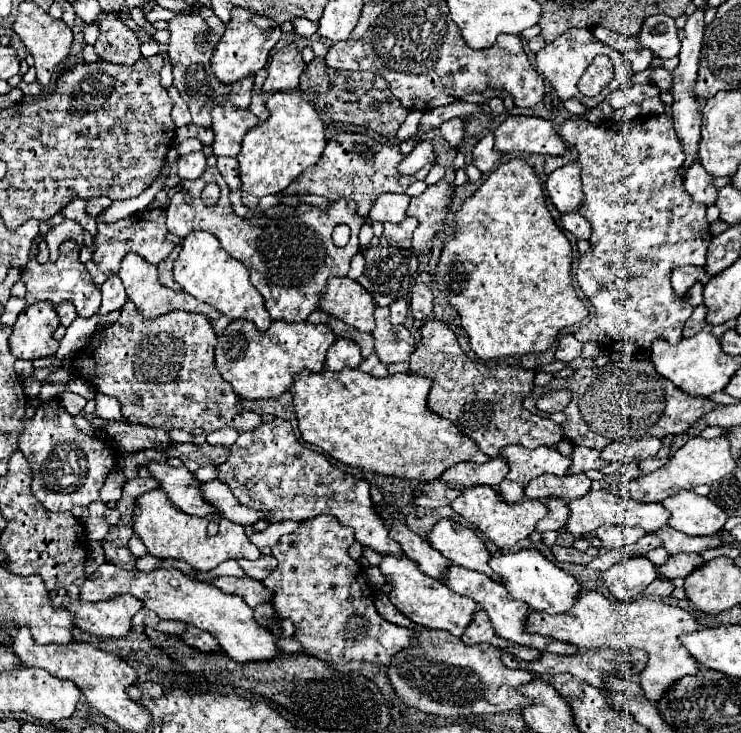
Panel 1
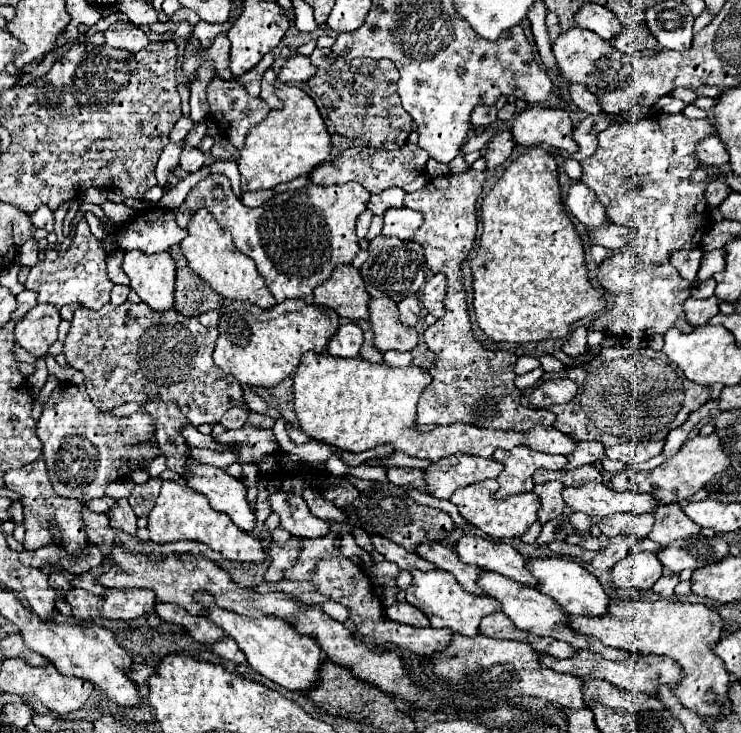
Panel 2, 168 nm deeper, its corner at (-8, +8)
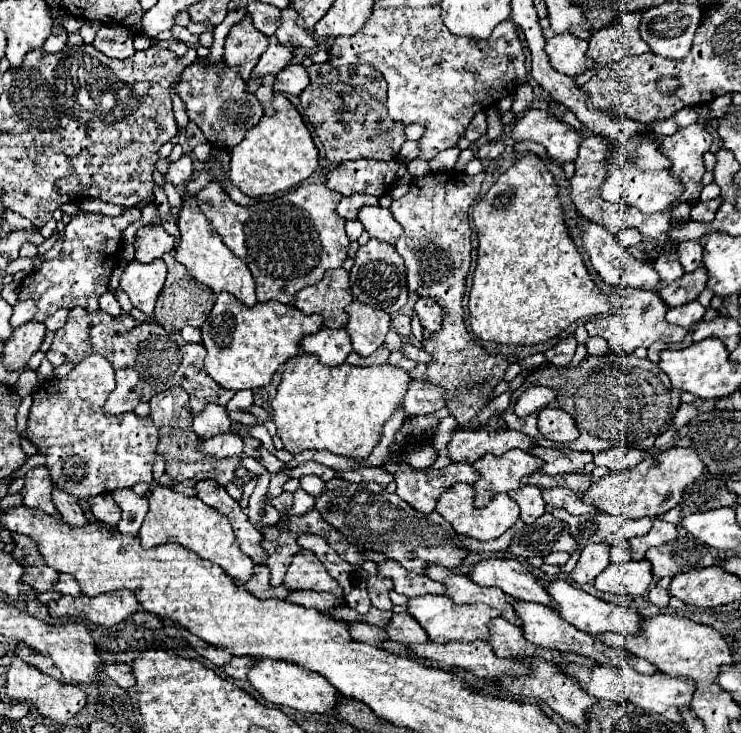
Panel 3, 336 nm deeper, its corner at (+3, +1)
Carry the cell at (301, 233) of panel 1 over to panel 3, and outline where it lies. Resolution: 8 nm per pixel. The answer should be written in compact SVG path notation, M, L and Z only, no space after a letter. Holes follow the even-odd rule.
M208 183L206 189L196 193L200 209L226 247L248 265L256 281L258 301L262 303L272 299L292 303L300 289L316 285L328 269L338 269L348 259L346 221L336 215L340 199L340 193L316 183L302 183L294 191L288 191L286 199L276 197L248 207L234 203L218 183Z

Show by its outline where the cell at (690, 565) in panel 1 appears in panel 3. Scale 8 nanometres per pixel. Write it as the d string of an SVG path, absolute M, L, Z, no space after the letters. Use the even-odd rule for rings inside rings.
M678 523L676 527L678 527L678 535L674 541L646 551L646 559L652 563L654 577L658 577L658 579L666 577L666 575L674 577L684 571L716 565L708 545L704 545L702 541L696 541L682 527L682 523Z

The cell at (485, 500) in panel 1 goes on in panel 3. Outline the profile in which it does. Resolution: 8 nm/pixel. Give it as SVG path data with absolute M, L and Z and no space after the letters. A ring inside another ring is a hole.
M458 483L456 487L450 487L448 491L444 491L438 501L436 501L436 511L456 529L458 535L468 535L472 539L478 539L478 541L490 541L490 539L498 539L504 531L508 531L518 519L520 519L520 513L518 513L518 505L506 495L506 493L500 493L500 495L494 495L490 499L490 503L482 509L476 509L472 505L474 501L474 487L468 485L468 483Z

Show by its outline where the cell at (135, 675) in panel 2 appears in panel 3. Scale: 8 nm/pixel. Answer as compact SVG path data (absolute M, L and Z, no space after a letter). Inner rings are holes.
M112 663L112 665L106 665L104 667L104 673L108 677L112 677L124 689L130 689L134 685L134 675L132 675L132 669L130 669L128 663Z

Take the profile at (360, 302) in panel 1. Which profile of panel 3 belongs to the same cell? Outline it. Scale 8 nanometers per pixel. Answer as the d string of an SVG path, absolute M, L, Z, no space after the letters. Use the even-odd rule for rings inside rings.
M340 269L328 271L320 283L300 289L294 297L294 307L306 315L318 313L324 319L324 325L330 329L340 329L348 323L346 305L352 303L352 291L348 285L348 273Z

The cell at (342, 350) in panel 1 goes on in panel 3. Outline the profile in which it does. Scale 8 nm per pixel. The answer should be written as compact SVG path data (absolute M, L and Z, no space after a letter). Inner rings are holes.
M322 327L318 333L306 335L300 341L300 347L306 353L318 355L320 363L330 365L330 367L344 363L352 351L346 329L328 329L328 327Z

